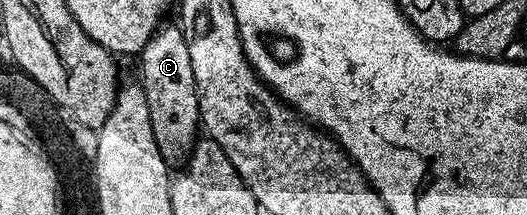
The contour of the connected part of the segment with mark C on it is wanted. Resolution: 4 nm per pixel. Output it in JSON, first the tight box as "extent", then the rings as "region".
{"extent":[139,24,199,162],"region":[[[162,24],[139,54],[139,84],[147,95],[147,111],[151,111],[151,131],[166,162],[184,162],[199,137],[199,99],[195,71],[191,71],[191,51],[187,51],[185,35],[176,24]]]}

